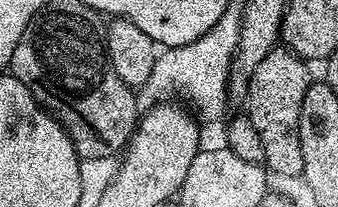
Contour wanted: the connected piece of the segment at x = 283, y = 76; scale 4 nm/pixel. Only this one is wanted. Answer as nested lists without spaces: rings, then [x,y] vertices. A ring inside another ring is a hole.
[[[279,45],[267,54],[265,61],[261,61],[261,65],[257,65],[257,69],[251,74],[249,117],[253,121],[253,129],[261,133],[266,166],[279,175],[299,177],[303,174],[299,122],[305,95],[313,82],[313,76],[307,67],[310,67],[308,60],[288,51],[286,46]]]

